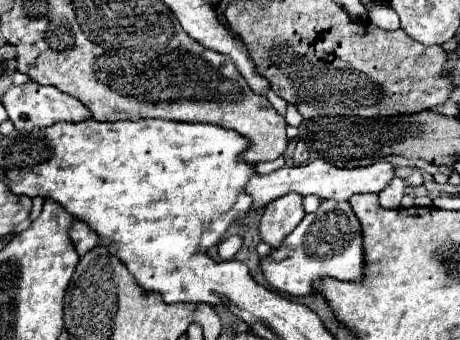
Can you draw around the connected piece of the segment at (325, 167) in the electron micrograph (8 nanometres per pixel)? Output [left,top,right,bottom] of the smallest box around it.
[236,160,394,222]

